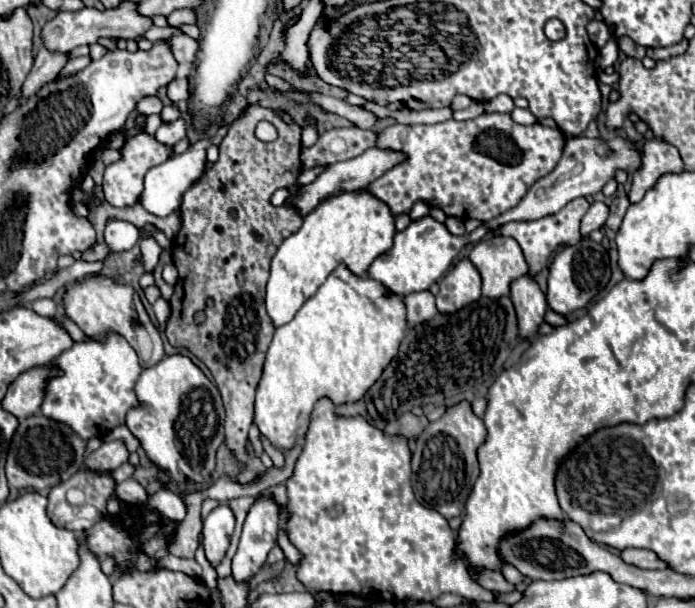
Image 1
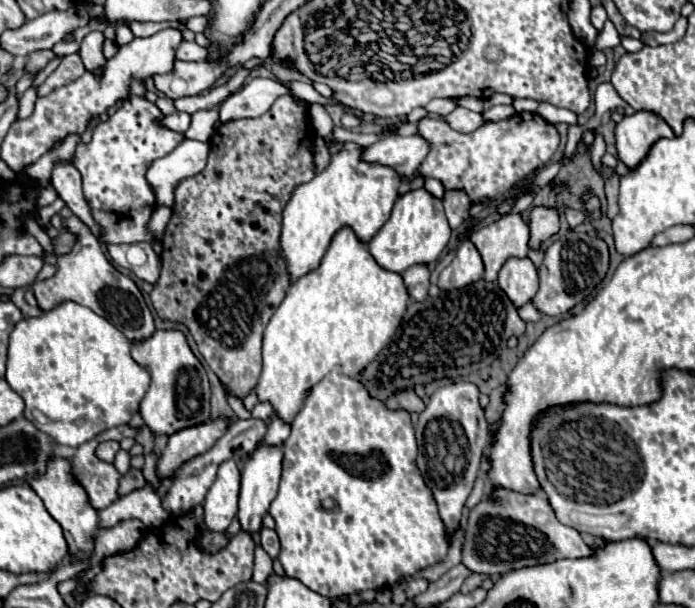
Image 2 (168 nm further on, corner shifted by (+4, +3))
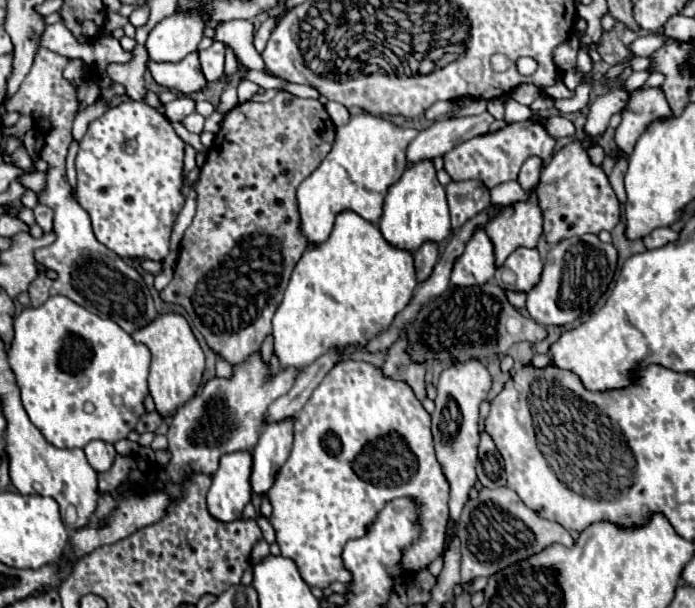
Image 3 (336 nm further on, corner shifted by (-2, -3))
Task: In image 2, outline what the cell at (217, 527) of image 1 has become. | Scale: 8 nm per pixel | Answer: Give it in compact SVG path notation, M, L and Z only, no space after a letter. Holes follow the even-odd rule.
M235 459L221 463L213 487L203 501L205 525L211 531L225 531L237 515L239 497L239 467Z

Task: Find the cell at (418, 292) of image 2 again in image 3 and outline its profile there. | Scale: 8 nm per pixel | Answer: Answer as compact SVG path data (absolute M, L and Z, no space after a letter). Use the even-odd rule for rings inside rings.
M425 243L419 251L415 251L413 259L415 259L415 273L417 273L419 283L423 283L431 275L437 263L437 255L439 255L439 249L435 243Z

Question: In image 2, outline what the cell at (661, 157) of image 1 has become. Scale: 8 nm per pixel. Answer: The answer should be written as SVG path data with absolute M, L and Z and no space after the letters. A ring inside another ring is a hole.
M635 111L633 115L623 115L623 119L615 125L617 139L617 157L633 169L645 153L649 153L649 145L657 141L657 137L673 137L673 129L651 111Z

